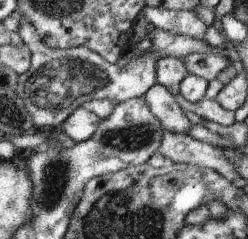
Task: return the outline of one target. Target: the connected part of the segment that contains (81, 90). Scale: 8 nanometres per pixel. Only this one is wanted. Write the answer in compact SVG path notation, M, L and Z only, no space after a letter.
M22 16L20 20L18 34L23 38L24 44L32 49L33 54L30 68L19 75L16 92L27 117L32 118L35 130L57 130L73 111L86 101L110 99L114 103L122 103L130 99L142 98L143 94L146 94L146 91L156 83L157 62L161 58L183 59L190 53L205 55L214 53L232 62L225 46L212 47L203 38L168 32L150 24L147 26L146 36L153 41L152 49L137 61L130 61L128 65L121 68L111 65L100 54L85 46L67 49L50 48L42 42L30 21Z

